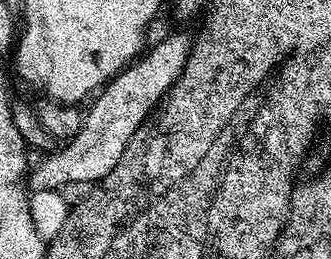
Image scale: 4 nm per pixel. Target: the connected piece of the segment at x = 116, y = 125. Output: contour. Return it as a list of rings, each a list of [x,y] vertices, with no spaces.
[[[171,34],[161,39],[151,51],[148,49],[134,62],[124,66],[98,91],[97,97],[90,103],[92,106],[88,110],[86,108],[82,115],[83,124],[77,134],[40,157],[43,159],[36,166],[34,163],[30,167],[30,189],[62,191],[63,186],[75,186],[78,182],[94,184],[109,176],[117,160],[121,160],[121,152],[125,152],[133,132],[141,128],[151,111],[158,107],[160,100],[170,92],[172,84],[183,74],[192,45],[190,37]]]

